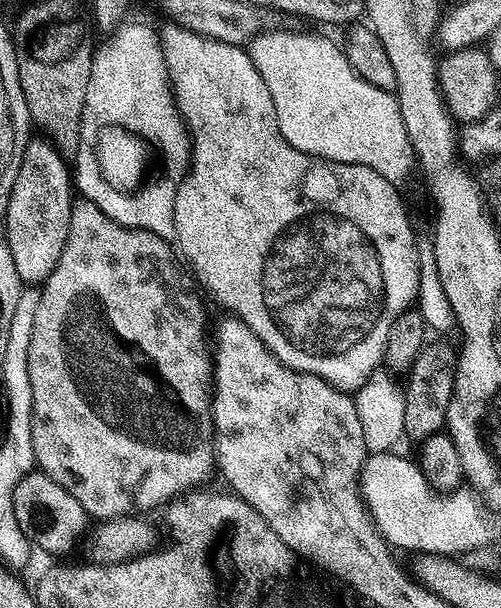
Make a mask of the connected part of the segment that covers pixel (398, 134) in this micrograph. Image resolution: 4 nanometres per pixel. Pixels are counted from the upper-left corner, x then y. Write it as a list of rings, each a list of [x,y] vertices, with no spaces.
[[[285,30],[266,32],[251,43],[253,63],[255,68],[259,68],[259,76],[263,76],[267,88],[271,88],[283,136],[299,152],[332,162],[366,166],[379,172],[379,176],[389,182],[401,184],[415,170],[415,155],[396,97],[390,91],[375,88],[375,84],[367,84],[367,80],[359,77],[338,43],[336,46],[329,38],[301,33]]]

